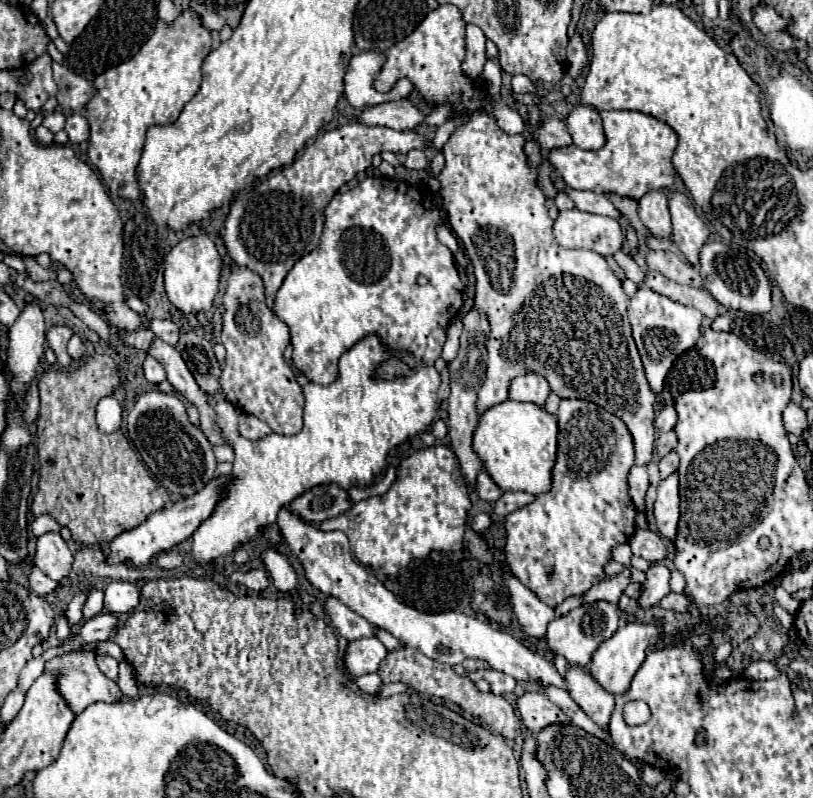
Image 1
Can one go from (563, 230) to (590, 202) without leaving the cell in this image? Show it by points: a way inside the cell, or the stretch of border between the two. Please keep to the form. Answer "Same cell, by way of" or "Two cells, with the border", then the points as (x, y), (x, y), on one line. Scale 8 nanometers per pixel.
Two cells, with the border (575, 208), (579, 209), (580, 211), (585, 211), (586, 213), (603, 215), (606, 217), (611, 217), (612, 219), (622, 221)

